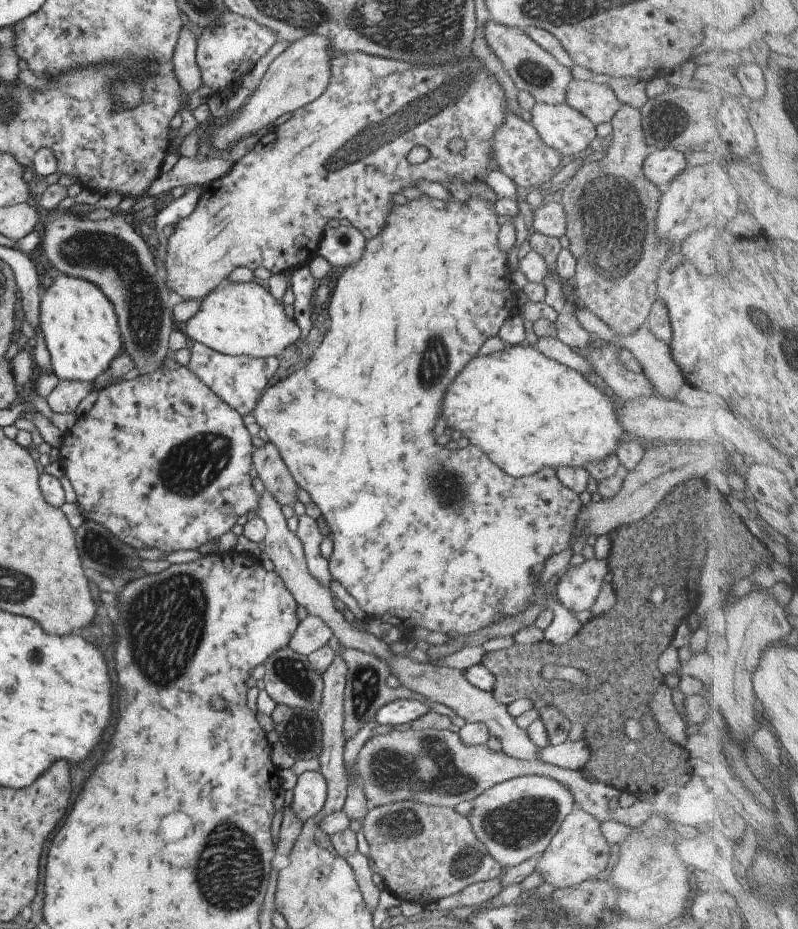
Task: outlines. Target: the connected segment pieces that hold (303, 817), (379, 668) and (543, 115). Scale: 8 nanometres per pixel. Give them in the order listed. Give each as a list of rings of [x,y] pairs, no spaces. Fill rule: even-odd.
[[[303,771],[296,779],[290,811],[302,823],[318,814],[326,802],[326,782],[319,771]]]
[[[341,649],[338,654],[341,656],[341,660],[344,662],[346,668],[346,676],[344,678],[344,691],[342,696],[342,709],[343,709],[343,724],[342,735],[344,736],[344,743],[355,736],[356,732],[359,732],[359,728],[363,728],[367,722],[374,720],[375,713],[384,704],[389,701],[397,699],[401,700],[414,700],[424,703],[428,706],[429,711],[435,712],[439,715],[449,717],[450,723],[455,725],[458,729],[465,725],[465,720],[459,718],[457,714],[453,714],[447,706],[435,701],[429,701],[424,699],[421,694],[413,692],[413,690],[406,689],[404,686],[398,686],[394,689],[388,688],[385,685],[385,678],[388,674],[388,665],[383,661],[380,661],[377,657],[370,655],[369,653],[362,653],[355,649]]]
[[[537,104],[529,108],[531,125],[545,146],[558,150],[563,162],[587,152],[589,143],[595,138],[594,125],[583,114],[565,104]]]

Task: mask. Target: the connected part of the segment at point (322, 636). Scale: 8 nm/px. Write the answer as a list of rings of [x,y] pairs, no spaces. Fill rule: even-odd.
[[[307,615],[296,624],[287,646],[294,653],[307,656],[316,648],[331,642],[332,630],[316,616]]]

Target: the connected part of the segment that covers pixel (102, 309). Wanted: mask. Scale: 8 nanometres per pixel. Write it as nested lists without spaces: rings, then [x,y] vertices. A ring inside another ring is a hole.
[[[63,274],[55,277],[53,282],[51,282],[51,284],[49,284],[46,289],[41,288],[39,298],[38,321],[40,323],[40,330],[44,336],[47,352],[50,356],[51,368],[54,372],[54,375],[58,379],[65,379],[66,381],[91,381],[99,374],[102,374],[102,372],[107,368],[109,362],[112,361],[112,358],[120,353],[122,340],[120,337],[117,317],[112,310],[112,304],[109,302],[109,299],[101,292],[101,289],[88,280],[83,280],[82,278],[75,278]]]

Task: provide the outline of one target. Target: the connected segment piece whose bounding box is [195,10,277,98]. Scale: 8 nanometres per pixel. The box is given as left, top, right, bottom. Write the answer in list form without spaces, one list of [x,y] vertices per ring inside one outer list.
[[[228,10],[221,12],[215,24],[203,27],[196,41],[195,59],[201,72],[202,86],[207,86],[213,95],[225,97],[238,86],[241,76],[251,71],[255,62],[276,43],[275,40],[277,36],[271,30],[257,26],[257,22]]]

